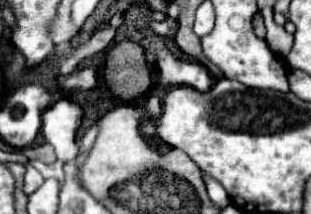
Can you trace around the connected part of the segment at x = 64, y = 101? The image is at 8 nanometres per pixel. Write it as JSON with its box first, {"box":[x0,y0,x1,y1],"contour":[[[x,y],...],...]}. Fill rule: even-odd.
{"box":[42,98,82,164],"contour":[[[60,98],[44,112],[42,134],[46,142],[54,146],[58,160],[66,164],[72,162],[78,154],[74,136],[80,126],[80,120],[82,120],[82,108],[68,98]]]}

